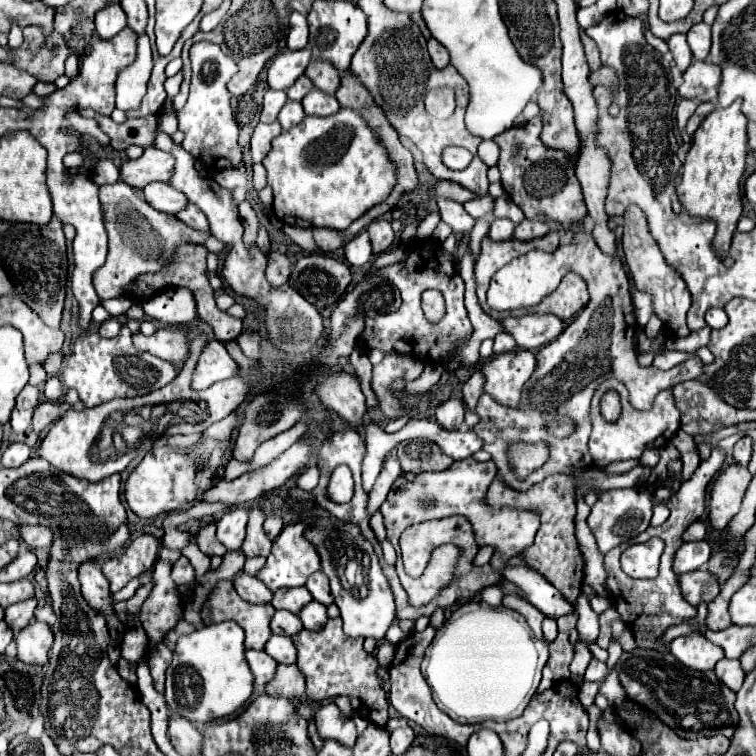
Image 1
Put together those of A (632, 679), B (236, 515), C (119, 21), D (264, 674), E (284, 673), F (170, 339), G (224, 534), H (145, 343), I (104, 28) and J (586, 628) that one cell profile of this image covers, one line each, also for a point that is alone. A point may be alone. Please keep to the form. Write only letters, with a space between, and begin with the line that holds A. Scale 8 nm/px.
A
B G
C I
D
E
F H
J

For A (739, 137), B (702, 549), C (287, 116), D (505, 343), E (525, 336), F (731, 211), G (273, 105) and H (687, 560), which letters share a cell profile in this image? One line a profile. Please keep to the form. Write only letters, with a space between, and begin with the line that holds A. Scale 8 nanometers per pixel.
A F
B H
C
D
E
G

